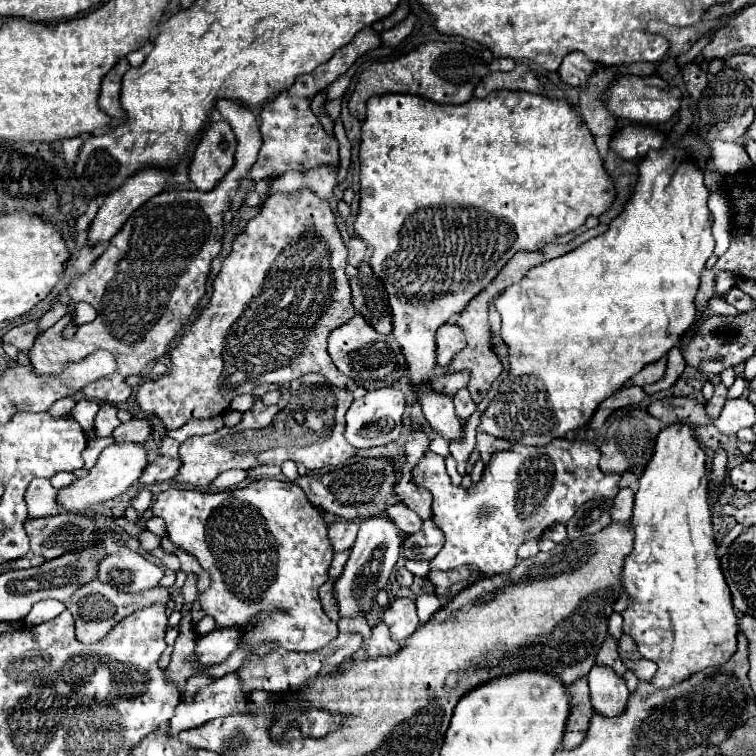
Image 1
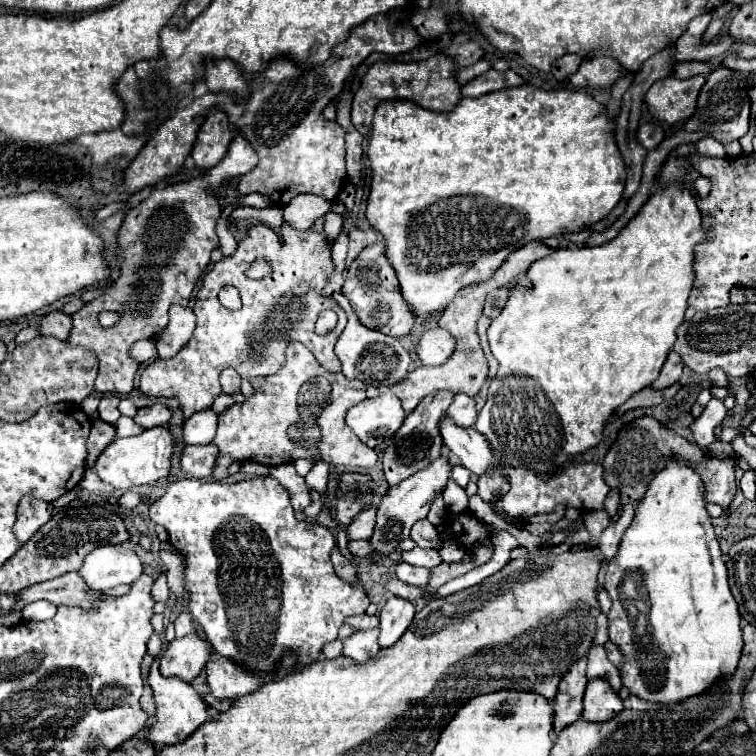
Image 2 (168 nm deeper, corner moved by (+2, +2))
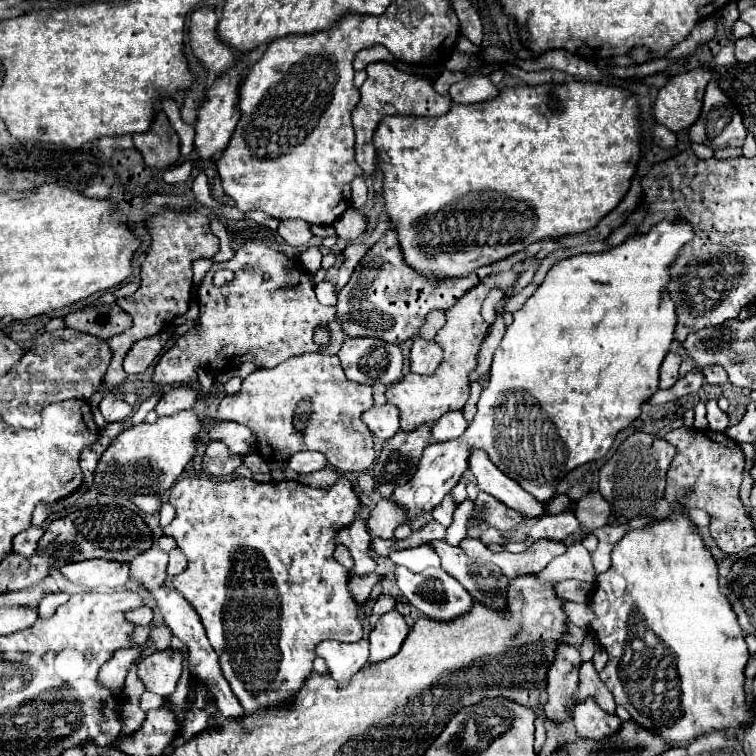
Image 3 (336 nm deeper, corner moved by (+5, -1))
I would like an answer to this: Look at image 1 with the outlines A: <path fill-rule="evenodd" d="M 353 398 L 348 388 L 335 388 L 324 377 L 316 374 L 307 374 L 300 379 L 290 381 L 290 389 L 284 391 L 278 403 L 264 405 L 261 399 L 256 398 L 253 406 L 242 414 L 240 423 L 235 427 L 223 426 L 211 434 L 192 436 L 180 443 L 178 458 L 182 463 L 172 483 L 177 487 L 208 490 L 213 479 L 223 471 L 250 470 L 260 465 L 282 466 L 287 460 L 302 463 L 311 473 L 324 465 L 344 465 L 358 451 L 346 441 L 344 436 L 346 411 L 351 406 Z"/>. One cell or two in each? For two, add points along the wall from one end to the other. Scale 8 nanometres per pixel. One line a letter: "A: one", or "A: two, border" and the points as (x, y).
A: one

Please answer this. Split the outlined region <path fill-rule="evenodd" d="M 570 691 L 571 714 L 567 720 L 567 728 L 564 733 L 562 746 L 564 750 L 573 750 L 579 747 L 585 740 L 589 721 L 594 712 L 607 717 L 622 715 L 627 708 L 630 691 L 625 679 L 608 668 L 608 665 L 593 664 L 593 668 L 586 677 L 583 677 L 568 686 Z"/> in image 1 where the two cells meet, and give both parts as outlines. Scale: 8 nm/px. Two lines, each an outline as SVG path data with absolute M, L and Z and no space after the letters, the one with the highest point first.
M596 663L586 678L594 712L607 717L617 717L625 712L630 691L622 676L608 668L608 665Z
M583 677L568 686L570 691L571 714L567 720L562 746L564 750L573 750L585 740L589 721L594 714L590 698L590 686Z

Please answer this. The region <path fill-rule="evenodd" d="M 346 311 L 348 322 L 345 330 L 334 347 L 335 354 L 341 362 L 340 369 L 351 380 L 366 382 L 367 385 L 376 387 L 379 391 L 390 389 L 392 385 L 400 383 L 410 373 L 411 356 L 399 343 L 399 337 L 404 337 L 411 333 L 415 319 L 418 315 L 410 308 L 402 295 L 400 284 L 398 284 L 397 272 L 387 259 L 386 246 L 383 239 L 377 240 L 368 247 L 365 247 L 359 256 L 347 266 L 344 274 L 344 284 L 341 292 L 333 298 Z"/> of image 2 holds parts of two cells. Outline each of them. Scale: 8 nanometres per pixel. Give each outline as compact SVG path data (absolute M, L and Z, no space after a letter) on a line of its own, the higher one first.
M383 239L365 247L359 256L347 266L341 292L349 301L357 320L364 327L381 331L390 337L404 337L411 333L418 315L410 308L398 284L397 272L387 259Z
M337 293L333 298L346 311L348 322L345 330L342 330L341 336L334 347L335 354L341 362L340 369L351 380L366 382L367 385L376 387L379 391L390 389L392 385L400 383L410 373L411 356L399 343L399 339L385 335L381 331L375 331L364 327L357 316L352 311L352 307L342 293Z

